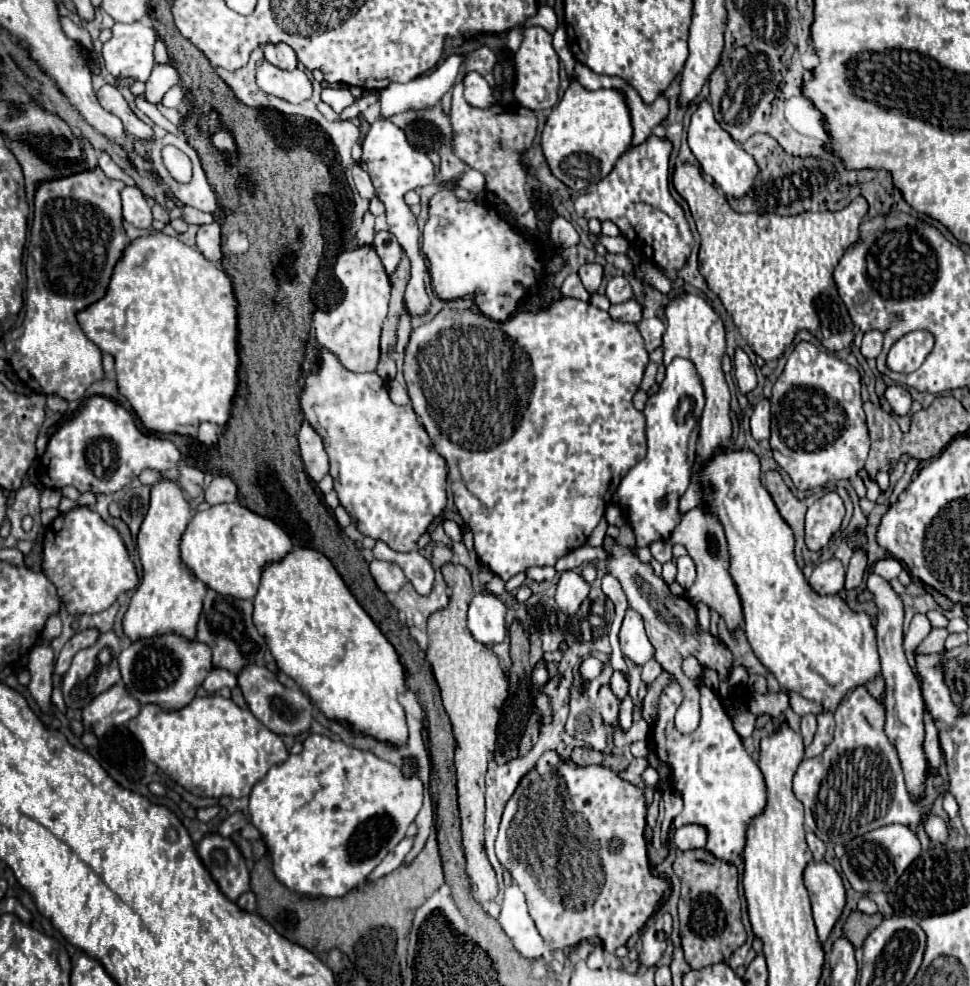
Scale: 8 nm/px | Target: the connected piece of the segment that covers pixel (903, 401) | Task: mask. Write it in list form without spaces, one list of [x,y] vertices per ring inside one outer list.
[[[888,386],[886,400],[890,402],[890,406],[896,414],[906,414],[912,404],[912,396],[908,394],[908,390],[904,386]]]

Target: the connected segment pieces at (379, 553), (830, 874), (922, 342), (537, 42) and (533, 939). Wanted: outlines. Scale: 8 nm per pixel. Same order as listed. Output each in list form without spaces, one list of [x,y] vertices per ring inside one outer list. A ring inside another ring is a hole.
[[[378,540],[372,552],[374,552],[374,558],[378,558],[378,560],[388,560],[388,562],[398,564],[418,594],[428,596],[432,592],[434,568],[430,564],[430,560],[426,560],[418,550],[402,554],[402,552],[394,552],[392,548],[388,548],[386,544],[382,544]]]
[[[810,862],[804,870],[804,884],[812,900],[818,938],[826,942],[846,906],[842,878],[828,862]]]
[[[910,332],[902,336],[888,352],[888,368],[894,372],[914,372],[920,368],[924,358],[930,354],[934,338],[930,332]]]
[[[528,26],[522,30],[523,40],[516,52],[516,82],[514,98],[518,104],[530,110],[548,110],[558,102],[558,54],[552,48],[552,34],[540,26]]]
[[[516,884],[504,890],[498,922],[524,958],[542,958],[542,954],[546,952],[546,944],[538,934],[532,918],[528,916],[524,894]]]

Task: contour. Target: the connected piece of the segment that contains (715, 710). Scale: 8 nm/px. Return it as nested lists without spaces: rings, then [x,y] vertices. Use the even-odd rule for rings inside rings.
[[[672,682],[662,692],[658,720],[650,732],[650,742],[660,760],[672,768],[672,784],[684,800],[684,810],[674,818],[674,826],[704,826],[708,832],[706,850],[718,860],[734,862],[744,852],[750,822],[766,808],[766,782],[758,764],[744,750],[742,740],[734,732],[732,720],[728,718],[716,692],[700,684],[700,694],[700,728],[686,736],[674,726],[674,716],[684,696],[678,682]]]

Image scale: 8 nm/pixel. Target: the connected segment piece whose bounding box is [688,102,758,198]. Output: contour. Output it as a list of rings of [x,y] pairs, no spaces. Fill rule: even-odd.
[[[702,102],[698,110],[692,114],[692,122],[688,128],[688,146],[694,158],[698,160],[700,168],[714,178],[714,182],[722,188],[726,196],[730,194],[738,198],[738,196],[744,196],[752,188],[754,176],[758,174],[758,166],[754,158],[748,152],[744,152],[744,148],[738,142],[734,142],[726,130],[718,126],[708,102]]]

